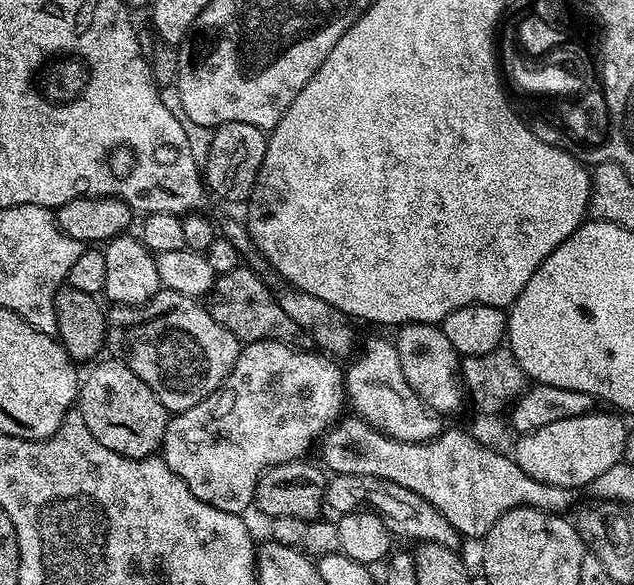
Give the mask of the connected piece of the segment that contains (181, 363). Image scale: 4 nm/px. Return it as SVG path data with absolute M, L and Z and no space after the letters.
M162 289L146 305L114 305L106 314L106 343L109 352L114 352L111 354L117 360L123 361L129 369L136 371L136 375L140 375L140 379L144 379L144 383L148 383L148 387L152 387L152 391L160 399L162 406L171 414L188 411L188 407L196 407L196 403L200 403L205 397L216 392L222 385L222 382L226 380L226 376L232 371L240 348L238 337L232 335L232 331L228 331L220 323L216 323L216 319L212 319L209 308L201 300L188 295L180 295L171 289Z

